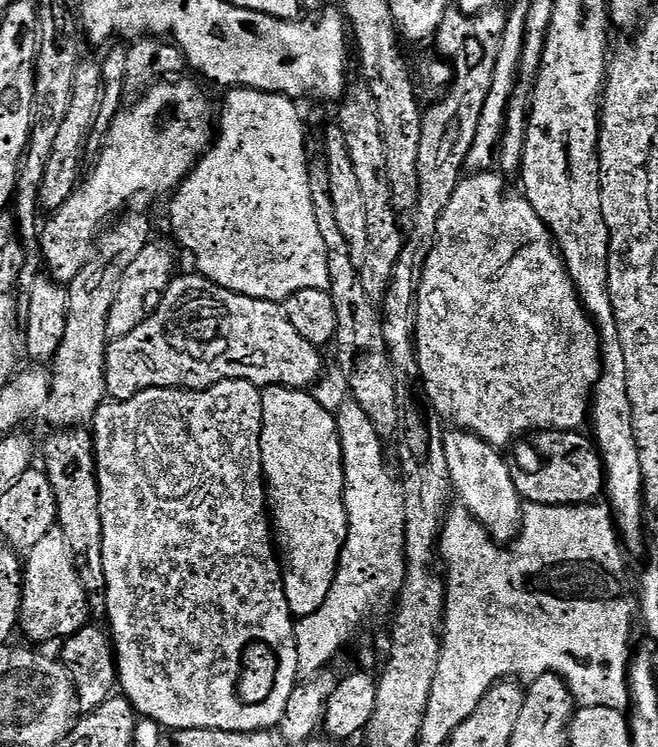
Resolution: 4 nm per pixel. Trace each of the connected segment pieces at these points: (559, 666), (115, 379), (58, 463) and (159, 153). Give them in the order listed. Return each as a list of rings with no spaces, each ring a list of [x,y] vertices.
[[[528,504],[522,512],[522,534],[516,537],[511,547],[508,547],[497,544],[488,535],[488,529],[483,528],[468,513],[467,508],[463,506],[449,507],[448,514],[444,518],[444,529],[440,531],[438,545],[438,556],[446,569],[446,595],[444,598],[444,626],[442,629],[440,665],[436,670],[436,684],[432,687],[432,699],[435,707],[440,707],[441,714],[448,716],[447,727],[449,729],[457,728],[462,721],[470,718],[470,714],[474,714],[474,710],[478,710],[478,702],[482,702],[484,695],[494,685],[507,681],[509,678],[515,678],[520,682],[531,682],[537,680],[542,674],[555,672],[556,675],[568,681],[570,691],[573,692],[575,688],[580,688],[580,680],[576,680],[576,672],[580,672],[580,664],[584,664],[584,660],[588,660],[588,656],[572,656],[572,644],[568,644],[568,640],[580,640],[580,636],[584,636],[584,632],[596,632],[596,628],[576,628],[576,632],[572,632],[572,628],[568,628],[568,620],[564,620],[564,616],[568,616],[568,608],[564,608],[564,604],[560,604],[560,596],[556,596],[556,592],[552,592],[552,584],[548,584],[548,580],[544,580],[544,572],[548,572],[548,568],[552,568],[552,564],[564,564],[564,560],[568,560],[568,556],[576,556],[576,536],[572,536],[572,524],[568,524],[568,520],[576,520],[576,516],[568,516],[566,506]]]
[[[177,275],[164,292],[152,316],[124,338],[108,345],[104,387],[113,401],[129,400],[151,388],[209,388],[223,380],[249,380],[257,386],[280,384],[308,390],[320,380],[326,363],[303,332],[294,330],[283,307],[274,300],[259,300],[226,290],[204,276]]]
[[[84,426],[62,428],[49,431],[49,433],[44,440],[42,468],[50,486],[54,486],[59,527],[64,529],[64,537],[73,553],[80,554],[87,548],[99,549],[102,518],[100,517],[100,483],[96,477],[93,433]]]
[[[167,78],[161,80],[159,83],[151,86],[149,90],[139,98],[133,99],[130,103],[132,105],[130,105],[129,108],[122,109],[121,112],[113,118],[112,125],[108,128],[108,137],[104,140],[104,149],[101,150],[100,157],[97,158],[96,165],[92,168],[92,173],[90,173],[90,168],[87,175],[83,177],[82,183],[77,187],[76,193],[66,202],[66,206],[62,206],[57,212],[53,212],[47,217],[48,225],[45,226],[44,233],[41,234],[38,240],[38,248],[40,252],[48,248],[48,256],[42,260],[42,264],[43,267],[48,268],[46,269],[47,275],[53,280],[64,286],[70,283],[78,274],[78,270],[82,270],[82,266],[86,266],[90,262],[90,258],[95,253],[96,245],[102,233],[129,207],[127,204],[130,203],[135,196],[166,195],[165,197],[167,197],[169,194],[175,193],[176,189],[180,187],[180,183],[182,183],[183,180],[188,177],[188,173],[192,171],[192,167],[200,161],[200,157],[212,147],[212,141],[214,139],[214,108],[212,112],[212,100],[204,93],[203,86],[205,87],[205,85],[201,83],[199,79],[196,79],[197,81],[184,79],[185,78]]]

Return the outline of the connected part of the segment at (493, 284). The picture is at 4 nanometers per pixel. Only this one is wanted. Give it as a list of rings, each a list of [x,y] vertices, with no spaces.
[[[496,170],[468,174],[465,177],[464,181],[460,180],[456,184],[453,197],[440,215],[440,221],[436,223],[434,243],[429,250],[429,256],[425,258],[424,272],[418,277],[420,289],[414,295],[415,304],[418,306],[416,353],[420,363],[422,391],[427,403],[437,417],[445,421],[453,420],[457,429],[472,432],[497,450],[504,450],[504,447],[507,449],[513,442],[541,430],[570,432],[583,429],[590,416],[592,394],[596,390],[596,383],[600,381],[602,349],[597,325],[580,303],[576,284],[568,273],[552,231],[542,222],[542,218],[538,218],[528,197],[517,189],[516,193],[514,189],[508,188],[504,181],[507,179]]]

